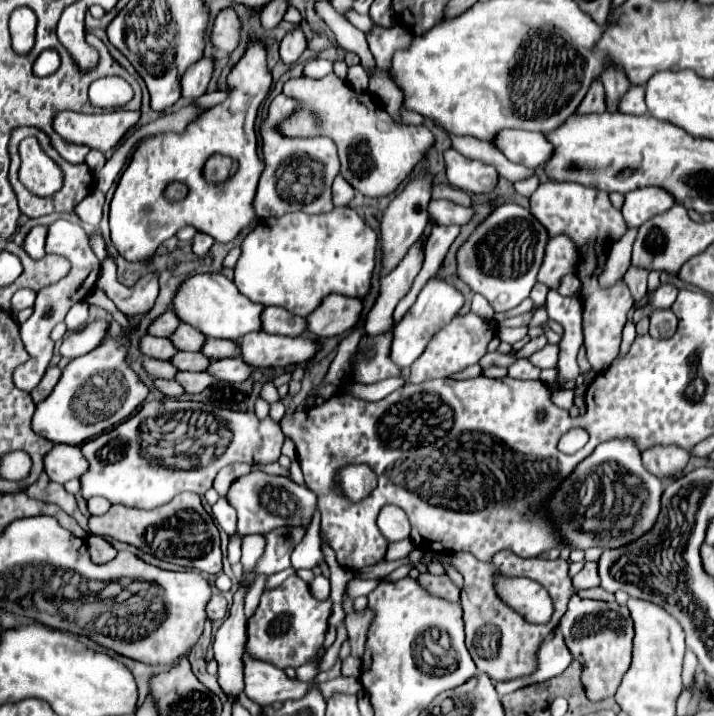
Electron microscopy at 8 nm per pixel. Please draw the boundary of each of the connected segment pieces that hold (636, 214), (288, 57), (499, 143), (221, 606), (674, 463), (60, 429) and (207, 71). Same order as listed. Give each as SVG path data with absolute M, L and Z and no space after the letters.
M642 187L626 193L624 203L626 207L622 205L622 215L626 225L640 227L650 217L668 211L674 205L674 199L660 187Z
M302 29L290 31L280 43L280 59L284 65L294 65L306 49L306 35Z
M502 129L502 133L494 137L492 145L500 149L506 159L530 169L544 165L554 151L552 145L546 141L544 133L530 133L518 129Z
M216 593L210 597L208 605L206 605L206 615L210 621L216 621L216 619L224 619L228 613L228 605L226 605L226 599L224 595Z
M654 445L642 451L644 467L660 479L680 473L686 467L688 459L690 453L686 449L678 449L678 445Z
M110 337L88 355L70 361L62 371L62 377L52 395L36 405L32 429L52 443L82 445L86 439L96 437L128 419L148 397L148 387L128 367L126 351L126 337L124 341Z
M200 59L194 65L186 69L182 75L182 97L186 99L196 99L206 93L208 81L212 75L212 61L210 59Z

